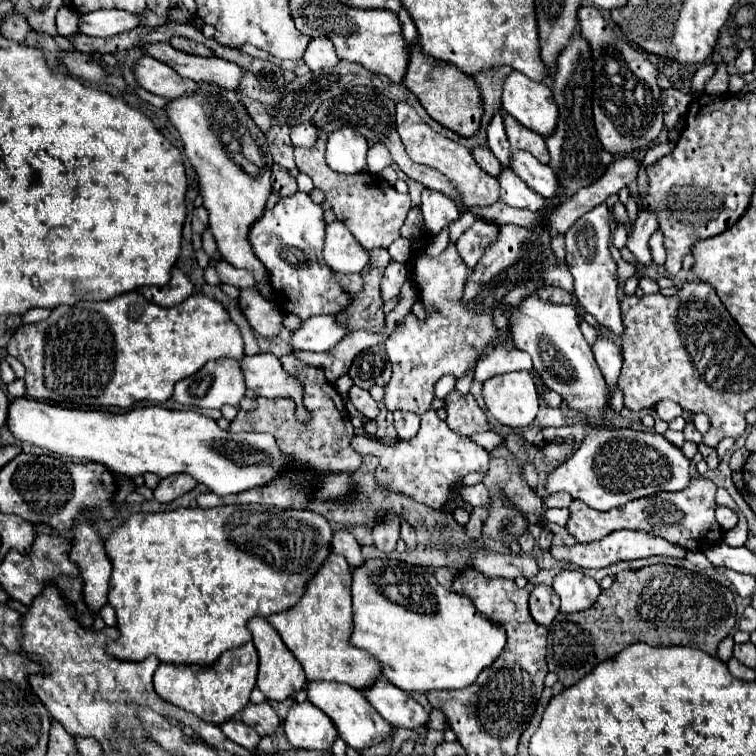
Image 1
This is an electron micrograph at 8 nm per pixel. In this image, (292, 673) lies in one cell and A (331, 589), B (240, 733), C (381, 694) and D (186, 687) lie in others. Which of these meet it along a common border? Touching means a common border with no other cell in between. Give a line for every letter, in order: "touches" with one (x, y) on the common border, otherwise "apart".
A: touches (288, 649)
B: apart
C: apart
D: touches (257, 661)

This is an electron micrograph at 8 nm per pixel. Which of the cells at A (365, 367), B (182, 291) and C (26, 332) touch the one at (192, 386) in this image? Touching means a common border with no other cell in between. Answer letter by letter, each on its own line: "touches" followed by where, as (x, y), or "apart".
A: apart
B: apart
C: touches (201, 367)

